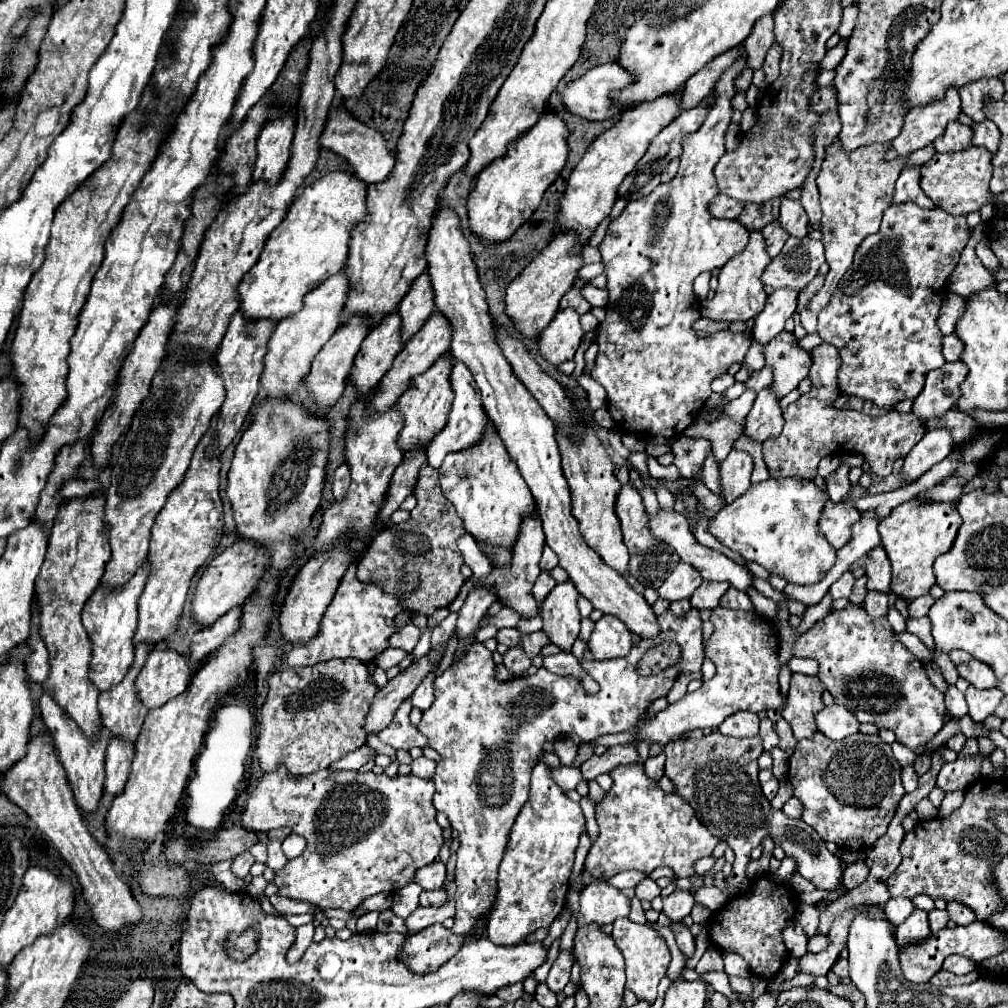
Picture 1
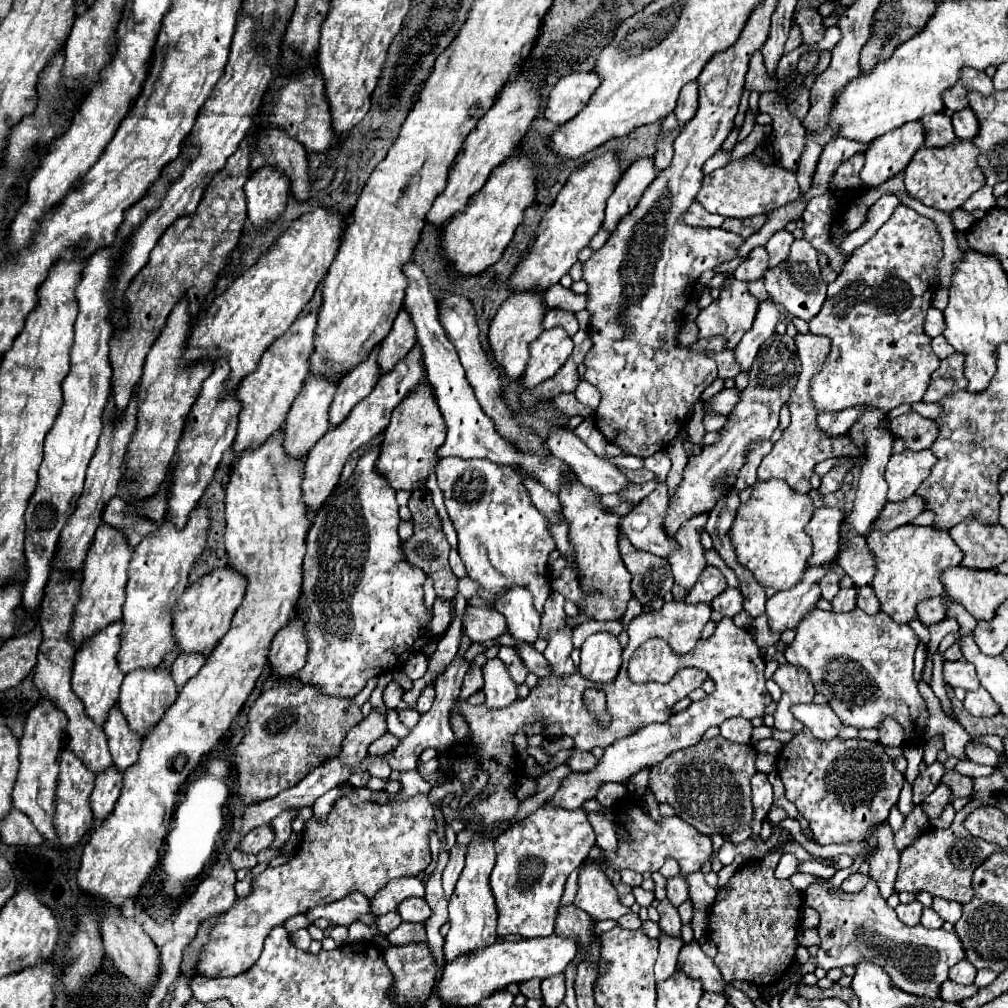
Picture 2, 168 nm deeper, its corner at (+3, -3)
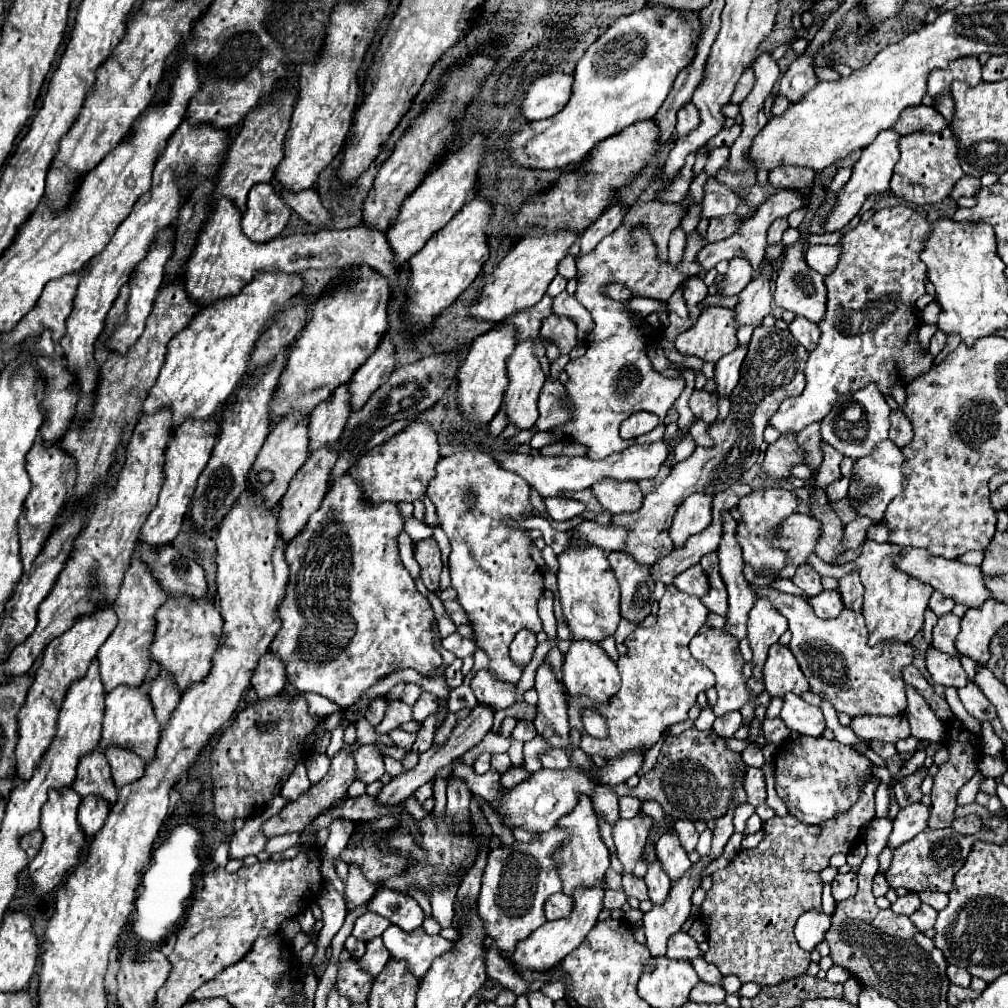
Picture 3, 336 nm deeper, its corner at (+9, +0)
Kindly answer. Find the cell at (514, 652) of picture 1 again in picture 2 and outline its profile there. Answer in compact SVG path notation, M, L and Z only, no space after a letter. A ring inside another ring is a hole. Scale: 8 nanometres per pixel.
M488 660L484 666L484 694L488 708L504 708L518 698L516 684L508 674L508 668L502 660Z

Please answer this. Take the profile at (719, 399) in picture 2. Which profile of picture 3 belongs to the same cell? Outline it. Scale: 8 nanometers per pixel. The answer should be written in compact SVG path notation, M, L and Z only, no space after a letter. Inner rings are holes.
M694 391L690 395L690 401L688 401L692 413L696 419L704 419L706 423L712 423L718 415L718 399L712 395L712 393L706 393L706 391Z

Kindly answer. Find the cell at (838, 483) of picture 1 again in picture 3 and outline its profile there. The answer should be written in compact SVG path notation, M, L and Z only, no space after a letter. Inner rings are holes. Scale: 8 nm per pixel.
M822 443L822 455L824 455L824 461L816 473L816 477L812 479L812 485L818 485L818 487L826 487L830 485L834 479L840 477L840 461L842 461L842 453L836 451L832 445L828 443Z

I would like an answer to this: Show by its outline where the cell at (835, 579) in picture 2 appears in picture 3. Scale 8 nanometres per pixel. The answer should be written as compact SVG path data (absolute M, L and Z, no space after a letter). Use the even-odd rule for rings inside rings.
M802 565L798 567L798 571L794 573L792 577L792 583L798 585L808 597L814 597L822 591L822 585L820 585L820 575L810 567L810 565Z

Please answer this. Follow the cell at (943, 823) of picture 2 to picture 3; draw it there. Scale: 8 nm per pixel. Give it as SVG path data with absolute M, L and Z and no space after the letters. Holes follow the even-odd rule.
M908 665L902 669L902 677L904 677L904 683L906 685L912 685L924 699L926 703L930 705L930 709L934 711L934 715L946 725L946 749L948 749L948 761L938 765L938 773L934 775L934 785L932 785L932 803L930 803L930 819L928 819L928 827L930 829L942 829L942 827L950 827L952 821L956 819L954 817L954 811L956 811L956 795L958 795L958 789L978 771L978 759L982 759L982 747L976 745L980 743L980 737L976 733L972 733L970 729L966 729L962 725L962 721L952 713L952 709L948 707L946 699L938 697L934 693L934 689L930 687L930 683L924 679L924 675L914 667L914 665Z

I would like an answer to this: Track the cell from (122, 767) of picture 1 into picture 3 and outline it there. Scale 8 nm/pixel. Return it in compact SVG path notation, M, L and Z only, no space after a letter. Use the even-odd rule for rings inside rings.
M88 795L82 799L78 807L78 823L88 837L94 837L102 829L108 813L110 813L110 805L104 799Z

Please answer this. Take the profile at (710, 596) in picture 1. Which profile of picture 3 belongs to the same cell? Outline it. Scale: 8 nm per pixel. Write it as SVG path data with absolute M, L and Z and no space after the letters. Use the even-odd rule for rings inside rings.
M694 565L694 567L686 569L684 573L676 575L674 585L680 591L684 591L688 595L696 595L696 597L706 595L706 591L708 591L708 579L706 579L706 575L704 575L704 571L702 571L700 565Z

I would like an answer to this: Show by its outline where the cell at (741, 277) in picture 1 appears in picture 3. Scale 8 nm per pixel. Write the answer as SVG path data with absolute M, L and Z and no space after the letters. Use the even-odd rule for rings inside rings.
M708 307L702 309L698 323L680 333L674 341L678 353L686 357L698 357L702 361L716 363L720 357L732 353L738 347L734 309Z

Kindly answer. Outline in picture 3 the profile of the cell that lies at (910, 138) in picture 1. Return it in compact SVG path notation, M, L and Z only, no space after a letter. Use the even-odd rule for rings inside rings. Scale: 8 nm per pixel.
M880 131L878 137L874 139L874 143L870 143L864 151L862 151L862 157L860 161L854 165L854 171L852 171L852 177L850 181L842 187L842 191L836 195L836 203L834 203L834 209L828 213L828 217L824 219L824 233L834 233L834 231L840 231L844 229L860 211L860 207L864 205L864 201L874 195L874 193L882 193L882 191L888 191L888 183L890 183L890 177L892 177L892 169L894 165L898 163L898 135L896 131Z

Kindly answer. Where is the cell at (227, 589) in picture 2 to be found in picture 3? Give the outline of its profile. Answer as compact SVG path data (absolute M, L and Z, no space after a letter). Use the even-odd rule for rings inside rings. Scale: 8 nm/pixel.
M168 599L156 613L154 643L150 647L152 659L172 677L178 691L182 693L194 683L206 679L212 667L212 655L218 647L222 633L222 617L214 601L192 601L192 599Z

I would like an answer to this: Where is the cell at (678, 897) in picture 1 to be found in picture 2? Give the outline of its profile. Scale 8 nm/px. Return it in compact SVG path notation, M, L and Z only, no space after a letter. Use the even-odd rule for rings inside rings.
M676 876L676 878L668 878L668 902L678 908L682 902L688 900L688 884L684 880L684 876Z

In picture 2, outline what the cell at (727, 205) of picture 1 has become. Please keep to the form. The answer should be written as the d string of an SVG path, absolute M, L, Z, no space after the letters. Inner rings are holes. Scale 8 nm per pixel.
M694 202L684 214L684 222L690 226L722 226L724 218L718 214L710 214L704 206Z

